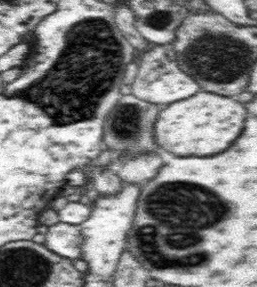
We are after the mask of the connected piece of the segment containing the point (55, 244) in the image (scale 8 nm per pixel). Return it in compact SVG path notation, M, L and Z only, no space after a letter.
M58 224L43 229L45 236L42 245L58 256L68 258L71 261L80 258L80 227L78 225Z

